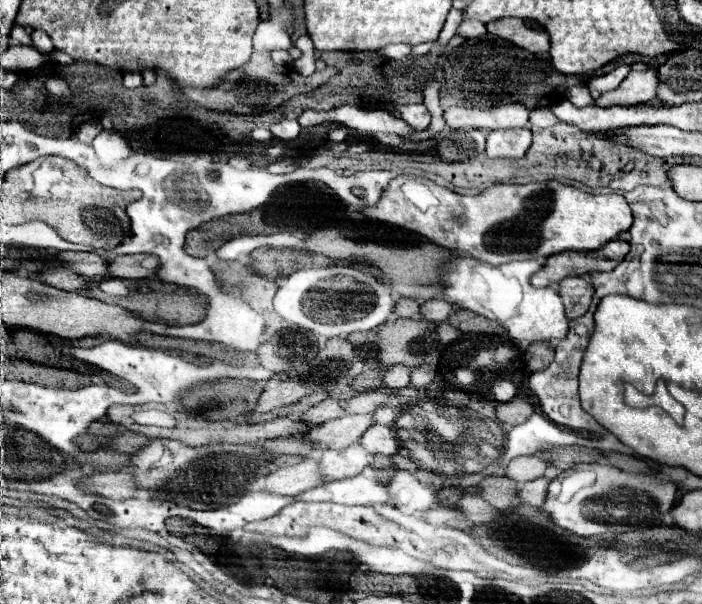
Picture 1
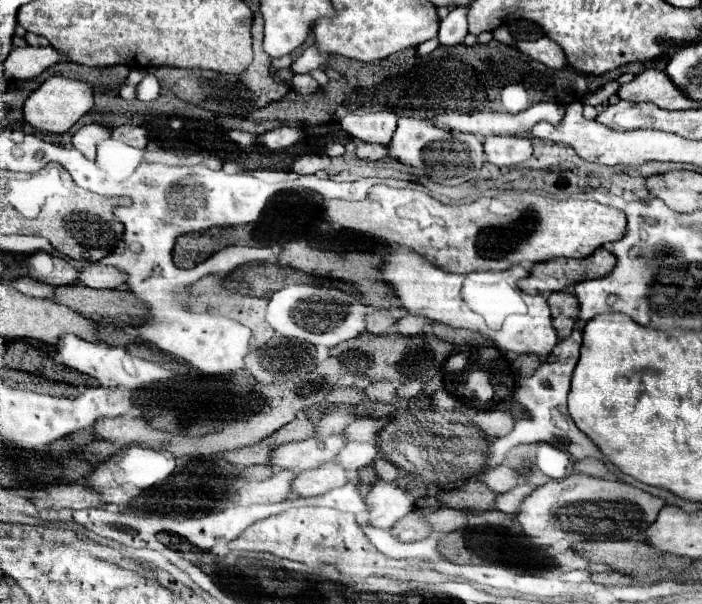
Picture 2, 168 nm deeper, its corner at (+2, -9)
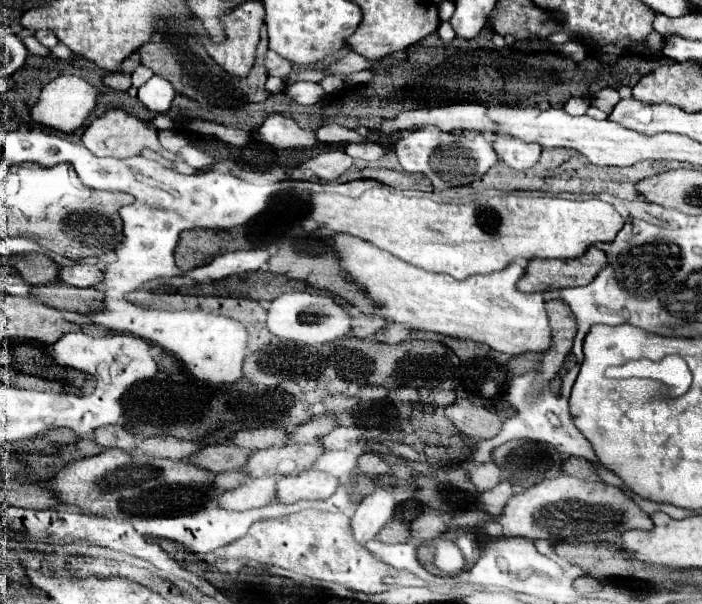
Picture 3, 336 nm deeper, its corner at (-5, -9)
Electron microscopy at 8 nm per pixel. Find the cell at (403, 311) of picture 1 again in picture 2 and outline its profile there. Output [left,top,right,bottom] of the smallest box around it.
[368,310,398,334]

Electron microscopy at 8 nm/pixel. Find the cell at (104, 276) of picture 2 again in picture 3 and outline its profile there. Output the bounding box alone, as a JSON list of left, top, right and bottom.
[59,264,101,288]

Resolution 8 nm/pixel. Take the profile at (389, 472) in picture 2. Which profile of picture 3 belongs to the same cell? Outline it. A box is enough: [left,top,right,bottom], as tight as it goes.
[357,454,389,478]

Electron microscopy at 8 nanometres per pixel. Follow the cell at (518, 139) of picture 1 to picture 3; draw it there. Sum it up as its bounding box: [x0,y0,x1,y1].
[493,136,541,170]

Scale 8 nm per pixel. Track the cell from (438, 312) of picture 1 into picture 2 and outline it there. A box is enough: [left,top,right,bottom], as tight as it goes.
[396,314,432,336]

